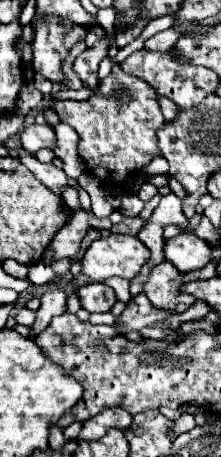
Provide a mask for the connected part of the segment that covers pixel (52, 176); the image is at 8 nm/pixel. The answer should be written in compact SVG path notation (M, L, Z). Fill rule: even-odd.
M18 150L18 156L20 156L22 164L24 164L28 170L32 170L34 176L36 176L46 188L50 188L50 190L52 190L54 194L58 194L58 196L62 194L62 190L64 190L66 184L68 184L68 178L66 178L66 174L64 174L62 168L58 168L58 166L54 166L54 164L42 164L42 162L36 160L34 154L28 154L28 152L24 152L24 150Z

